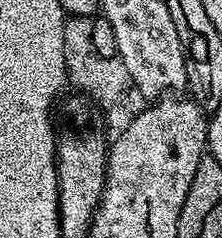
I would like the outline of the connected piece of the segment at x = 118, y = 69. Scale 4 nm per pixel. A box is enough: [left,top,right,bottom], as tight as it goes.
[64,16,136,132]

